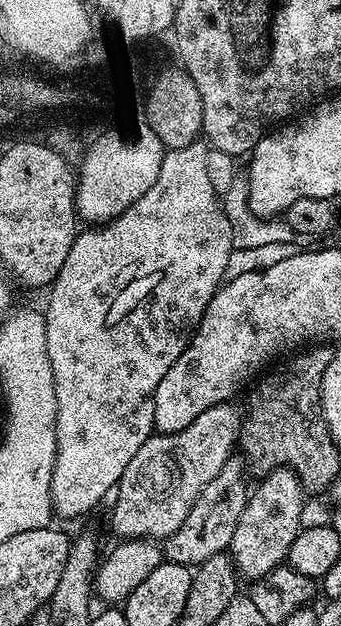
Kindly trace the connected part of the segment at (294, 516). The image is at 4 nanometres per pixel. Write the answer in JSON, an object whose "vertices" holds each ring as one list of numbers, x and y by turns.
{"vertices":[[273,470,258,482,261,483,255,486,243,508,243,516,239,516,235,536,228,548,236,573,242,579,249,578,248,580,267,576,267,572,288,559,291,544,303,528,301,513,305,510,305,502,301,499,303,487,293,470]]}

